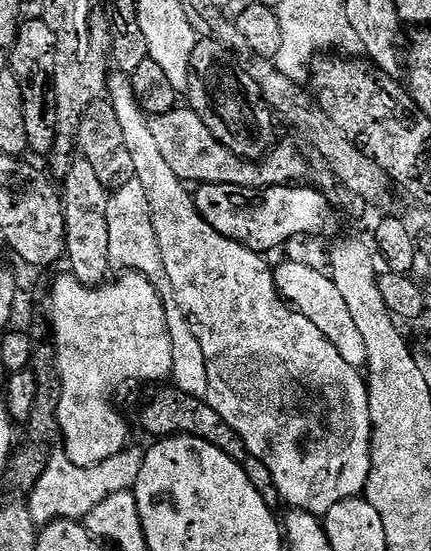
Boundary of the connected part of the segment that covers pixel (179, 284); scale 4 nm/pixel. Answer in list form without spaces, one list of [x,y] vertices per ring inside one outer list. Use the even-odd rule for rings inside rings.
[[[110,74],[107,102],[115,109],[115,117],[119,117],[119,126],[123,129],[123,141],[126,142],[127,149],[131,152],[131,161],[135,164],[135,177],[147,193],[147,205],[151,209],[151,221],[155,229],[155,237],[159,241],[159,253],[163,253],[163,269],[167,269],[167,277],[171,277],[171,289],[175,289],[175,301],[179,301],[179,309],[183,309],[191,325],[191,333],[199,337],[199,346],[203,349],[203,361],[207,361],[207,385],[209,386],[207,401],[211,409],[215,409],[215,413],[219,413],[219,417],[223,417],[223,421],[227,421],[227,425],[231,425],[231,429],[239,433],[245,448],[255,457],[259,457],[259,461],[263,461],[267,469],[271,469],[271,477],[275,477],[275,485],[279,489],[282,500],[286,504],[290,503],[288,505],[290,508],[323,517],[333,505],[339,505],[344,499],[358,498],[364,492],[367,477],[371,473],[373,449],[373,421],[366,376],[358,368],[347,365],[347,361],[343,361],[339,349],[335,349],[335,345],[331,345],[331,341],[323,337],[323,332],[315,325],[315,321],[311,321],[300,309],[294,309],[286,302],[282,292],[277,289],[274,268],[272,266],[269,268],[269,263],[265,260],[268,258],[264,254],[252,251],[251,248],[244,247],[233,239],[223,237],[223,233],[207,225],[207,221],[197,208],[194,192],[190,190],[184,179],[175,177],[171,165],[167,165],[167,160],[164,159],[163,152],[160,151],[159,144],[155,142],[155,136],[151,133],[150,116],[146,115],[145,110],[139,105],[133,92],[133,80],[128,74]]]

